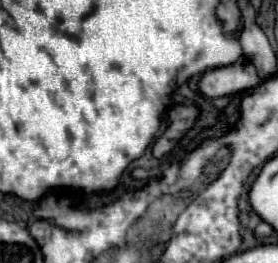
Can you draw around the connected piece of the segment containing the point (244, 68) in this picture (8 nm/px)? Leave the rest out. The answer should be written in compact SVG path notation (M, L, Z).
M239 58L231 66L205 72L199 82L199 90L205 96L217 98L217 96L231 96L237 92L245 92L249 88L255 88L259 82L261 78L257 74L257 68L247 58Z

